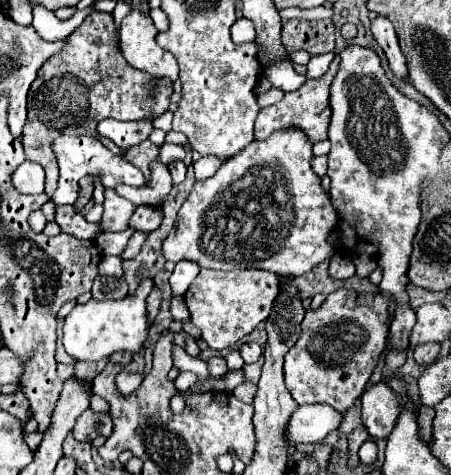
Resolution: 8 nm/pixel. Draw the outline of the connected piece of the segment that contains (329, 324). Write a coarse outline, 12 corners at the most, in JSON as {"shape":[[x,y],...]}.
{"shape":[[339,289],[285,355],[299,405],[347,411],[387,339],[381,293]]}

